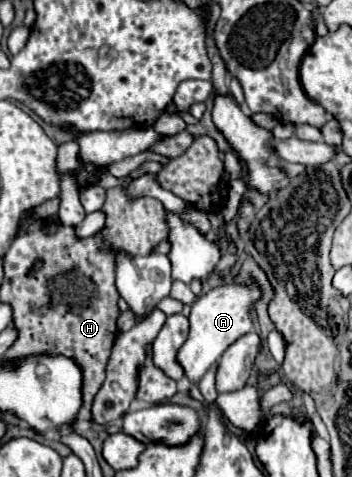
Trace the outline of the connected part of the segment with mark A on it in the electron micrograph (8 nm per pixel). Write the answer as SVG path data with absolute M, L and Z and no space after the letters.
M221 285L211 289L207 295L199 297L191 305L189 315L189 335L187 341L177 351L177 363L183 367L185 377L191 383L199 383L199 379L217 363L217 359L225 353L225 349L235 343L239 337L253 331L253 321L249 317L249 307L261 297L257 287L249 285Z

